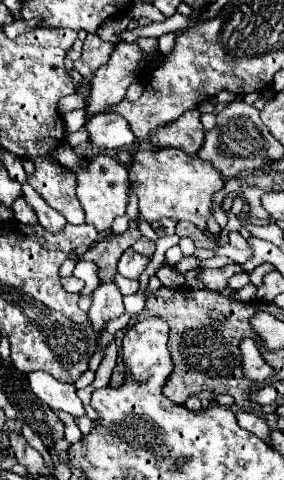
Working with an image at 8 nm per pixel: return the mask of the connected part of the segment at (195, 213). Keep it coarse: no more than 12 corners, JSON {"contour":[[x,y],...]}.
{"contour":[[136,149],[138,209],[208,231],[226,179],[180,149]]}

